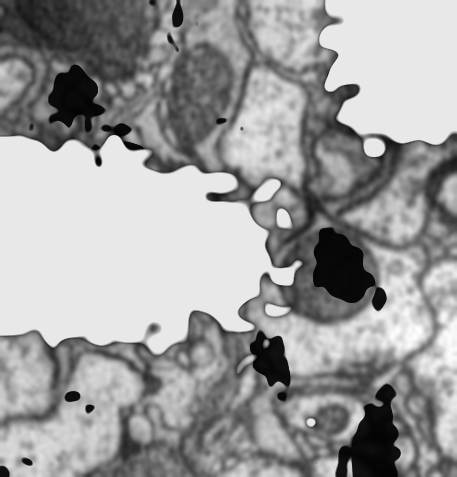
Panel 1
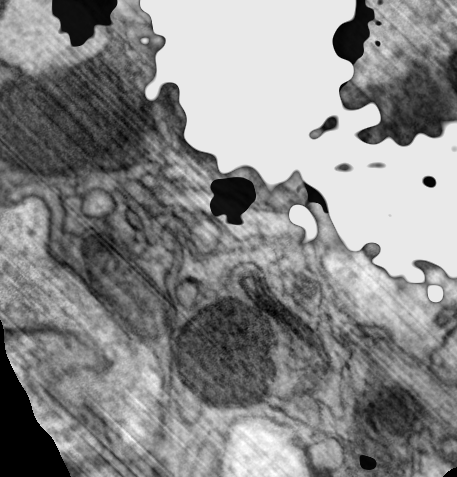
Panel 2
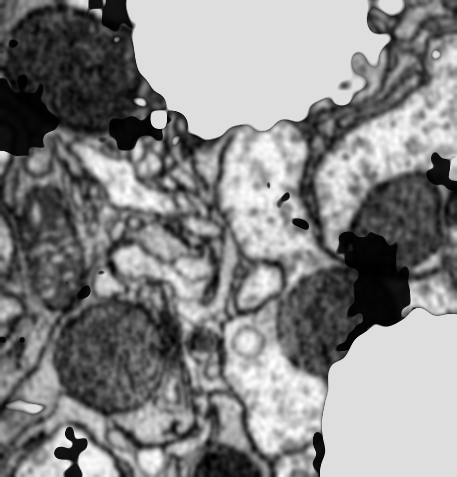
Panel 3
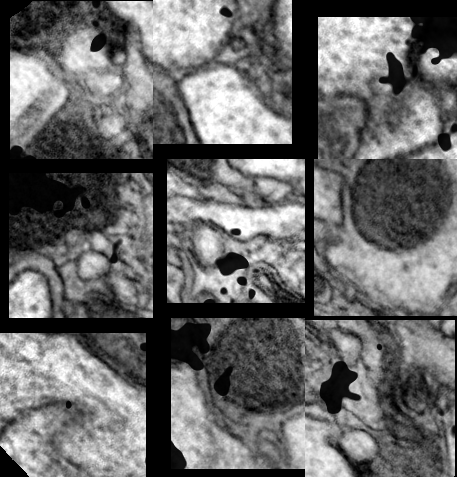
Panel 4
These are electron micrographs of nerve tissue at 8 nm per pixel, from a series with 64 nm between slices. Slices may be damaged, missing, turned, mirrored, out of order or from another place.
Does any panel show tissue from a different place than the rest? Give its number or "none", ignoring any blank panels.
none

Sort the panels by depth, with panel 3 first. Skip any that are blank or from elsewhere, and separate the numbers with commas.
3, 2, 4, 1

